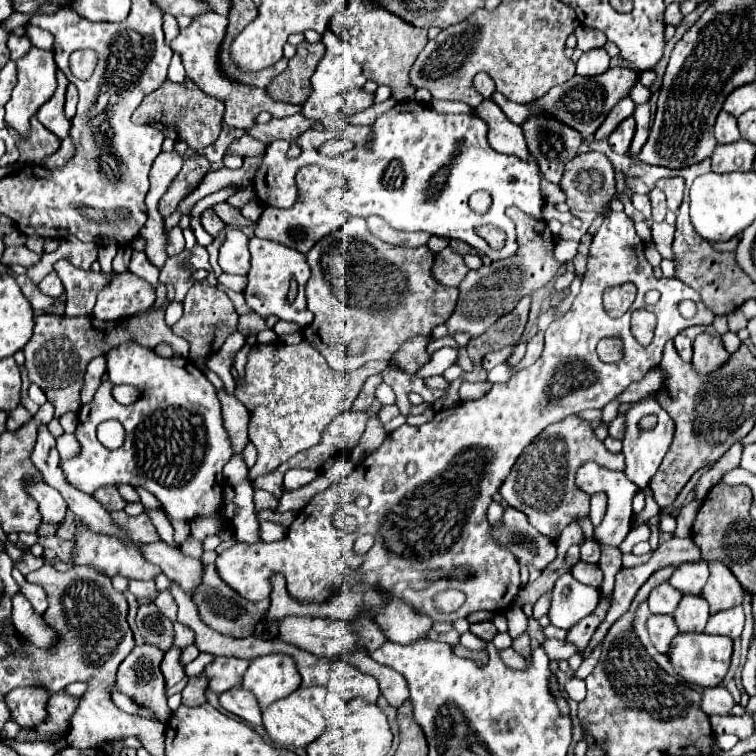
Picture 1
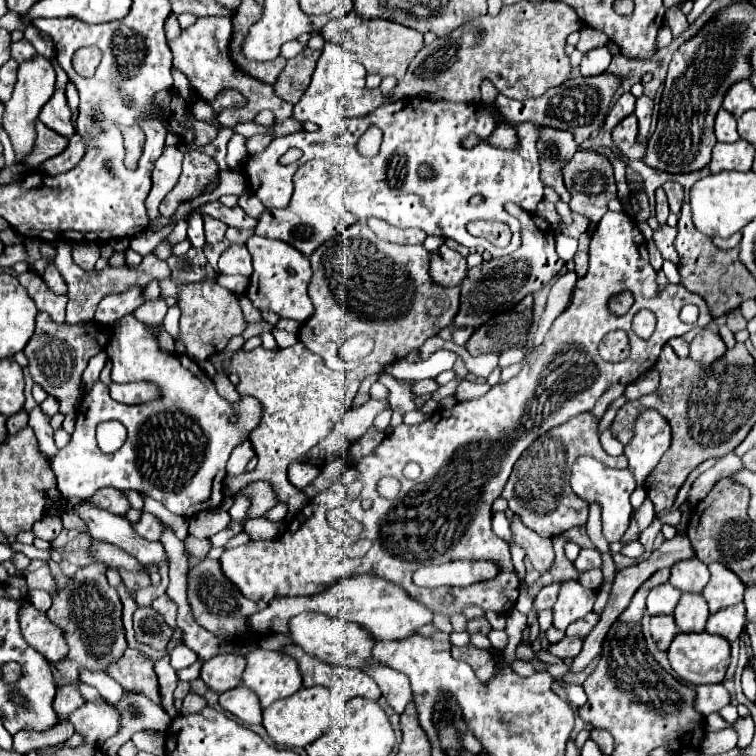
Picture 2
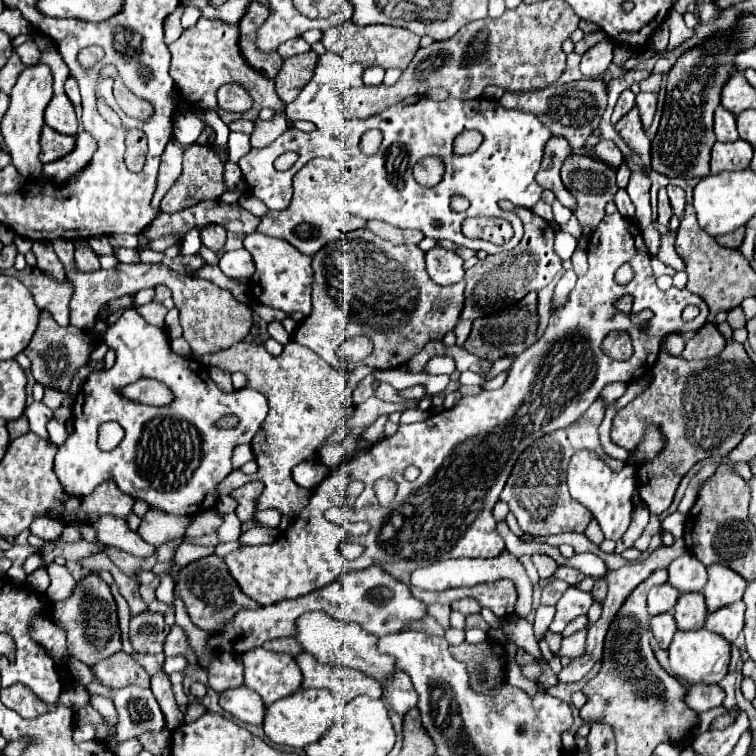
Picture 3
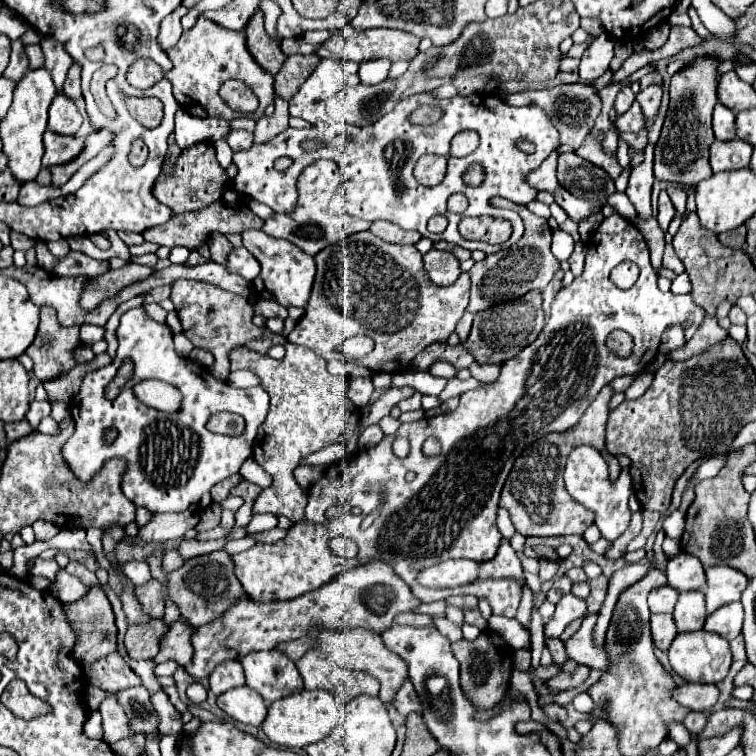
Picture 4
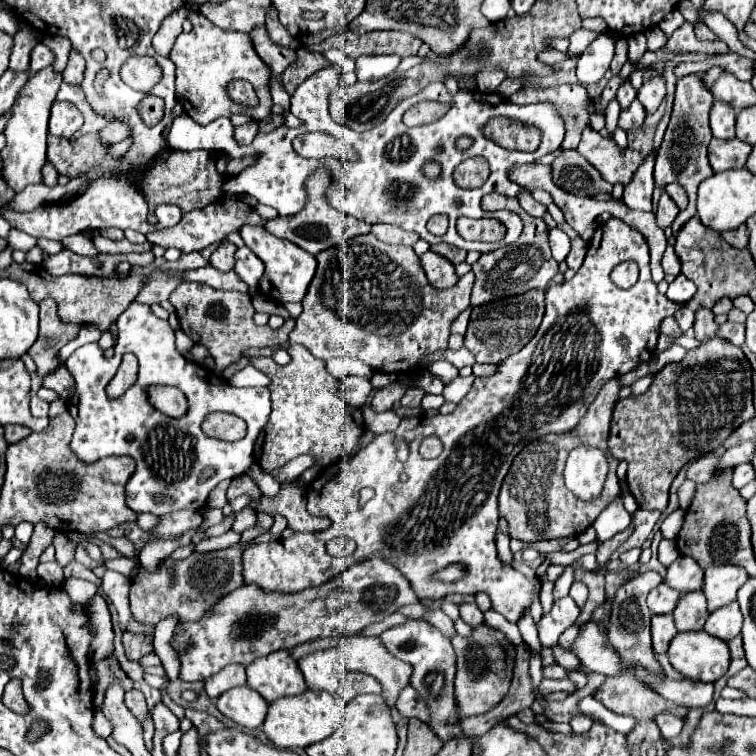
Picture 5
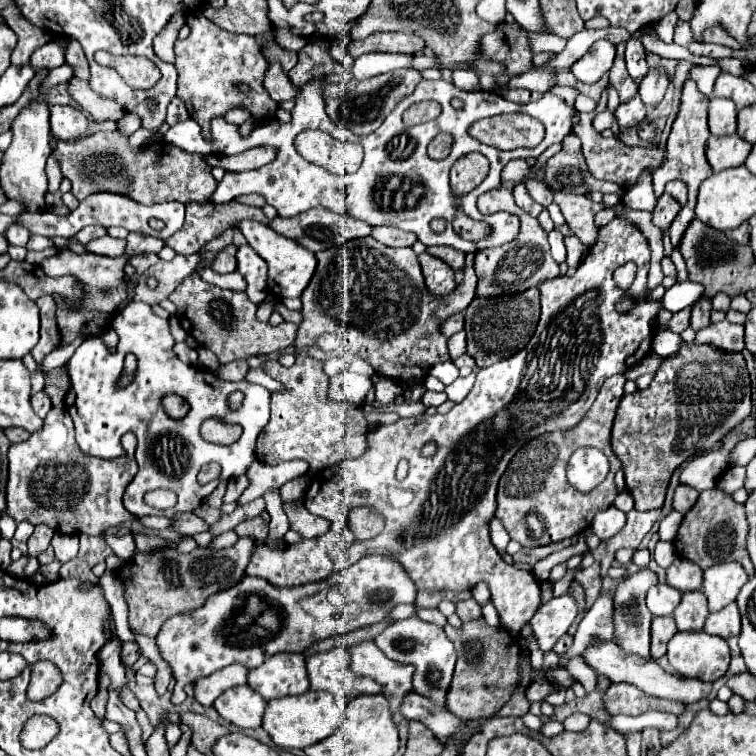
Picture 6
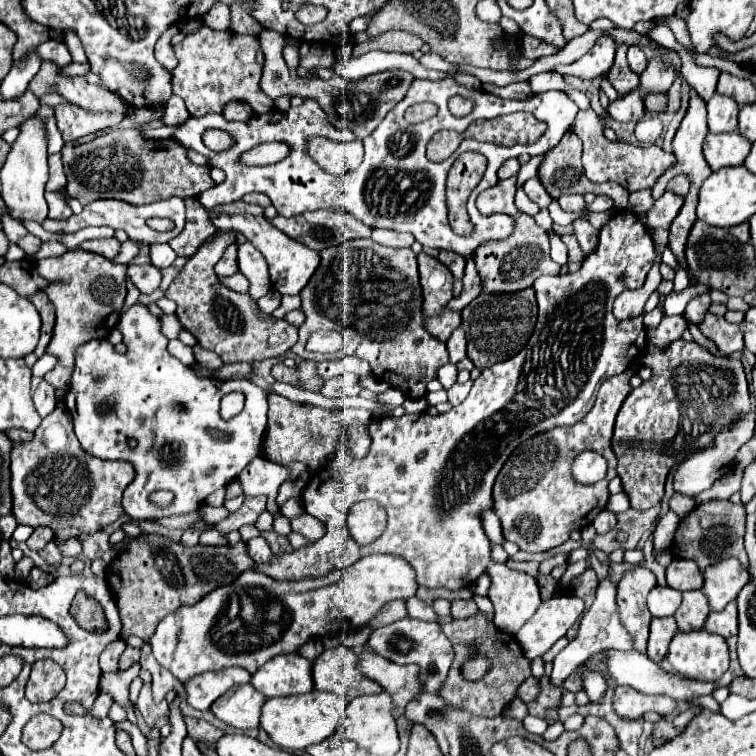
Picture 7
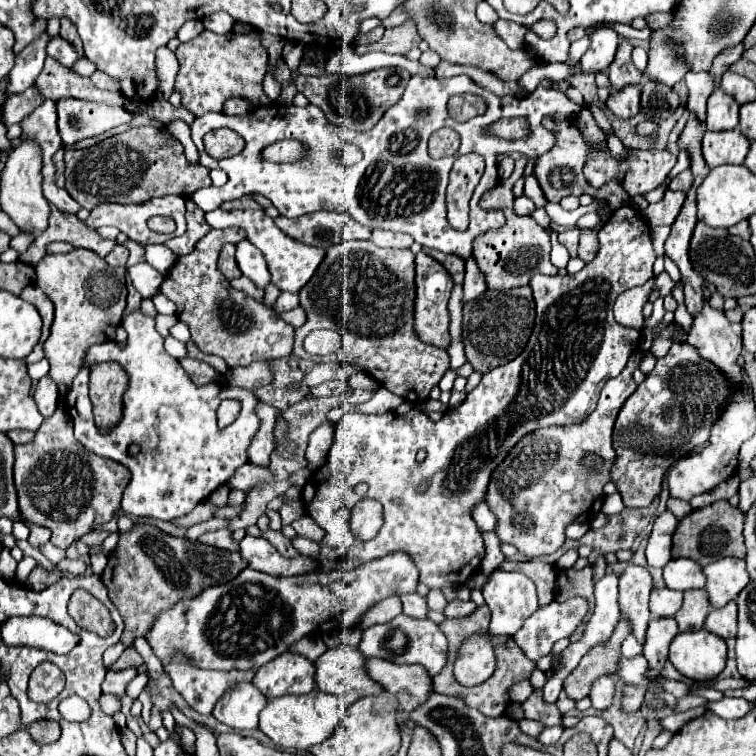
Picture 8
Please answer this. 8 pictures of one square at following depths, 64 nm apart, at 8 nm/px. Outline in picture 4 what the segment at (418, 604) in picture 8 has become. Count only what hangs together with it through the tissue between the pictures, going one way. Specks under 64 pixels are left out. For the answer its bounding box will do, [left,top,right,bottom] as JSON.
[432,616,462,642]

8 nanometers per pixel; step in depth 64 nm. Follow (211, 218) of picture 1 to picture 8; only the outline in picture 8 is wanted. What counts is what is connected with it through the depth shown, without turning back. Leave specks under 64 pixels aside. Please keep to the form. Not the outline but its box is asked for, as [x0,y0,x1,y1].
[218,244,242,280]

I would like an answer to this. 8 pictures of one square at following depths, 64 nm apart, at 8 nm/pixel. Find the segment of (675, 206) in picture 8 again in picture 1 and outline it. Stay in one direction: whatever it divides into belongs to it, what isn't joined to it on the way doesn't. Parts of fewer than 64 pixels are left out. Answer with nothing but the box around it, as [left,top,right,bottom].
[650,188,666,222]

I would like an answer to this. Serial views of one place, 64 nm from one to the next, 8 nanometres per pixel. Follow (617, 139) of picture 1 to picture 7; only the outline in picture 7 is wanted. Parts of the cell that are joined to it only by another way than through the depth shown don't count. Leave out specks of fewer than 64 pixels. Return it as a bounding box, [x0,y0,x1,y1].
[608,90,652,214]

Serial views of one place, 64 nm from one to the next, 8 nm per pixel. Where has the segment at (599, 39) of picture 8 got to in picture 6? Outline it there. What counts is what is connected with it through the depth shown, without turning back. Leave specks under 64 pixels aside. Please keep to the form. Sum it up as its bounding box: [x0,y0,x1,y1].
[570,40,616,84]

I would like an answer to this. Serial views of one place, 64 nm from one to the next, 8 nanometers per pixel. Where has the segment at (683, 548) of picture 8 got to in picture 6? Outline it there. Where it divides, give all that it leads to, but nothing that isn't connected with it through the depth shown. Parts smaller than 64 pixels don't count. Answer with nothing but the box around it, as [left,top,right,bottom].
[674,488,754,576]

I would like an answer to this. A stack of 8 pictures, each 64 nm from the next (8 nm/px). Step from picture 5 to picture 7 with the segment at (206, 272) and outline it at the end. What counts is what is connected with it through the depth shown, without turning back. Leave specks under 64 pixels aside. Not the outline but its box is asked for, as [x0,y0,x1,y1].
[220,272,250,292]

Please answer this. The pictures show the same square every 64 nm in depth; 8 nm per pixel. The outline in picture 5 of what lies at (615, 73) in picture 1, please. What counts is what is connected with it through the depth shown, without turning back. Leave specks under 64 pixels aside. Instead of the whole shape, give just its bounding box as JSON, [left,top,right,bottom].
[510,86,590,148]

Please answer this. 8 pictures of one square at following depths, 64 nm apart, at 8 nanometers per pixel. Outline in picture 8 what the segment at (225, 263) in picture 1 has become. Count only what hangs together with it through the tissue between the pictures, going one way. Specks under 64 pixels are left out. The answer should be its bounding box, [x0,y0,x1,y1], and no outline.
[236,240,270,288]

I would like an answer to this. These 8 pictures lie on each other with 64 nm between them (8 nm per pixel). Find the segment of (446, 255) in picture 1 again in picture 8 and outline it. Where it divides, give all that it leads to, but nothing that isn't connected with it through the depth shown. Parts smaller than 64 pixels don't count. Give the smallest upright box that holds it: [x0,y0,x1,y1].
[414,252,454,348]

